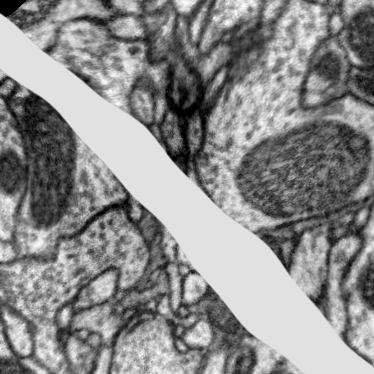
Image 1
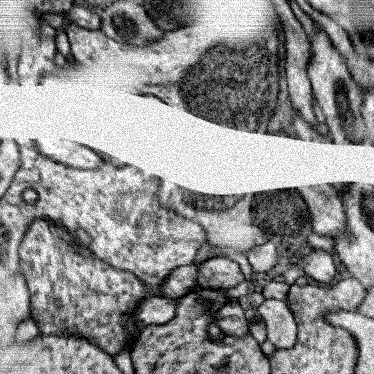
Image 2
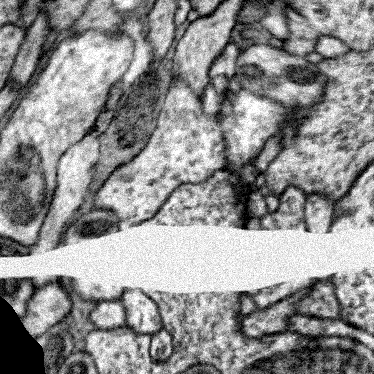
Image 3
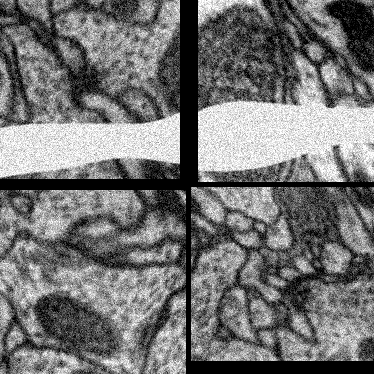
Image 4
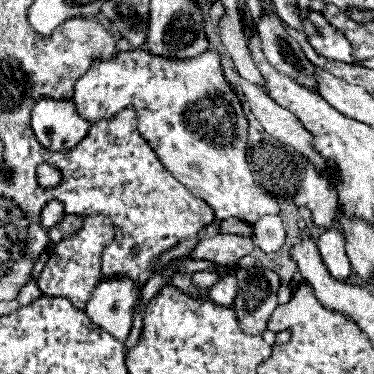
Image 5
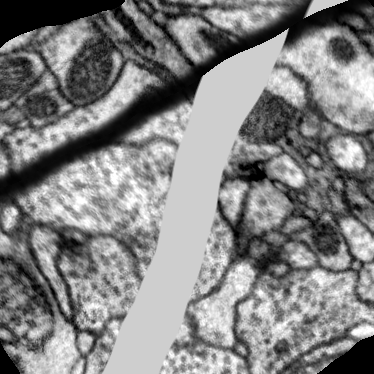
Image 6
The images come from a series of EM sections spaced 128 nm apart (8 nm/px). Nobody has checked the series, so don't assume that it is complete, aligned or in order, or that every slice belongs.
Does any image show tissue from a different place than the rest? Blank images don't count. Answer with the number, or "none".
none

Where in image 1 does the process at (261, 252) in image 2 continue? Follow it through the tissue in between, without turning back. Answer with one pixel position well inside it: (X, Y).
(194, 286)

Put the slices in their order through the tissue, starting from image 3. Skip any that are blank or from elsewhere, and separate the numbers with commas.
3, 5, 6, 2, 4, 1

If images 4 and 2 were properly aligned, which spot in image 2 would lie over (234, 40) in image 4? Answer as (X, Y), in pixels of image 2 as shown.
(248, 45)

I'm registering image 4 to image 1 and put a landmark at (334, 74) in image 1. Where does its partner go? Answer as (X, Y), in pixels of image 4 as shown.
(146, 0)

